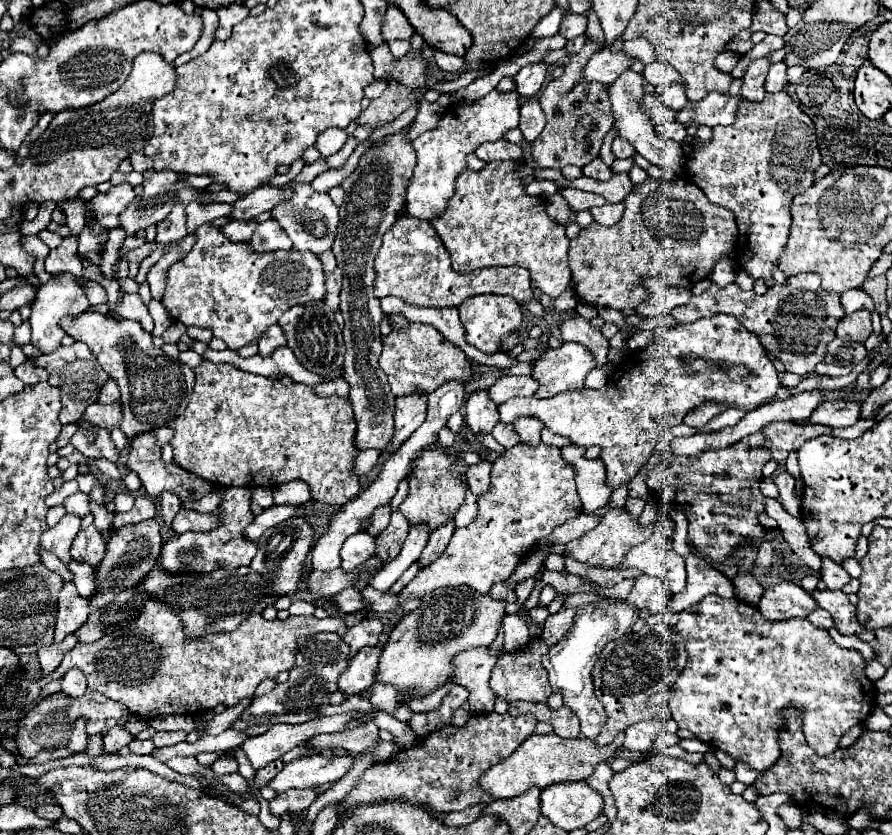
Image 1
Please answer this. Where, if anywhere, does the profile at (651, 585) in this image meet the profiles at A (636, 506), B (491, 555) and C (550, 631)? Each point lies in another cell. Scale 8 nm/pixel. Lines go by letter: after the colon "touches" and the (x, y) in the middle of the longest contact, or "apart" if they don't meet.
A: apart
B: apart
C: apart

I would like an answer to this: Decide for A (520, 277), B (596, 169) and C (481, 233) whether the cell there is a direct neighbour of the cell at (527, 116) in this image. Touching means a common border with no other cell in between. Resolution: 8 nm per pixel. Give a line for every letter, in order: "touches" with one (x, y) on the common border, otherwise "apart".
A: apart
B: apart
C: apart

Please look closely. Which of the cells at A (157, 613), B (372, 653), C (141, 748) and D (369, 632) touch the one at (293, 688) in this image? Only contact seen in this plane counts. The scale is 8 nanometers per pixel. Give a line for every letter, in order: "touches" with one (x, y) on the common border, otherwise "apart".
A: touches (309, 635)
B: touches (343, 672)
C: apart
D: touches (346, 644)

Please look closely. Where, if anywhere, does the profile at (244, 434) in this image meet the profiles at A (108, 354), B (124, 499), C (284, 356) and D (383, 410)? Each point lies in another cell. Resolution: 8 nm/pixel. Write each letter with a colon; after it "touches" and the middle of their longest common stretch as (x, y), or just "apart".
A: touches (188, 400)
B: apart
C: touches (259, 374)
D: touches (355, 421)

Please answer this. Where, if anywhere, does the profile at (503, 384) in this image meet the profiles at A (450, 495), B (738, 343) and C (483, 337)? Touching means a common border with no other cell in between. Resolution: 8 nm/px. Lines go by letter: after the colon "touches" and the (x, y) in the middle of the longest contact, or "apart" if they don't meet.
A: apart
B: touches (515, 397)
C: apart

